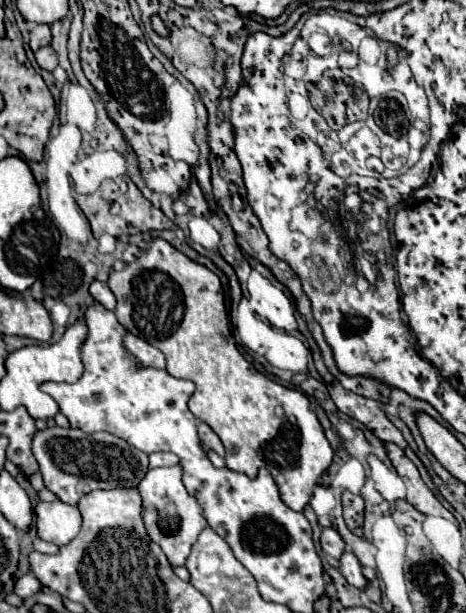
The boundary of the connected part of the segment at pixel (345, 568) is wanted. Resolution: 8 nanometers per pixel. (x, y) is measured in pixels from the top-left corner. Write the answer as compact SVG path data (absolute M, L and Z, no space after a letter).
M346 551L346 553L340 557L340 567L338 567L338 569L344 573L346 581L348 581L350 585L354 585L356 589L366 589L366 587L368 587L368 581L366 581L366 577L362 575L362 565L360 565L358 557L356 557L352 551Z

